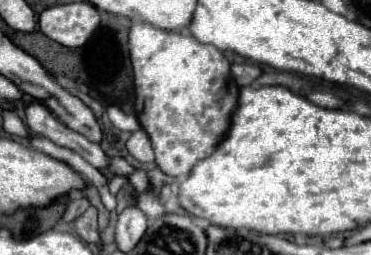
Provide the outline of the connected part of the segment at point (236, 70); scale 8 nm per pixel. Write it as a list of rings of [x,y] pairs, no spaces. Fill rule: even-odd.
[[[241,63],[241,65],[233,65],[231,67],[231,73],[233,73],[233,79],[239,87],[245,87],[245,85],[251,85],[259,75],[261,75],[261,69],[257,65],[251,65],[251,63]]]

